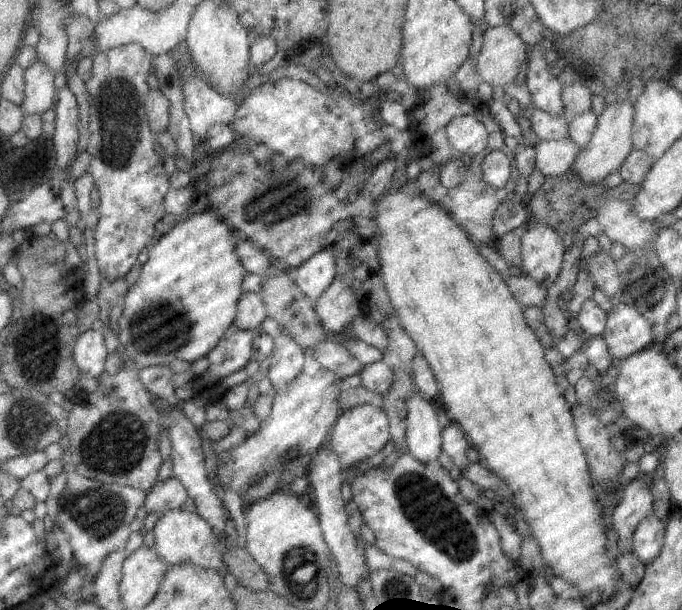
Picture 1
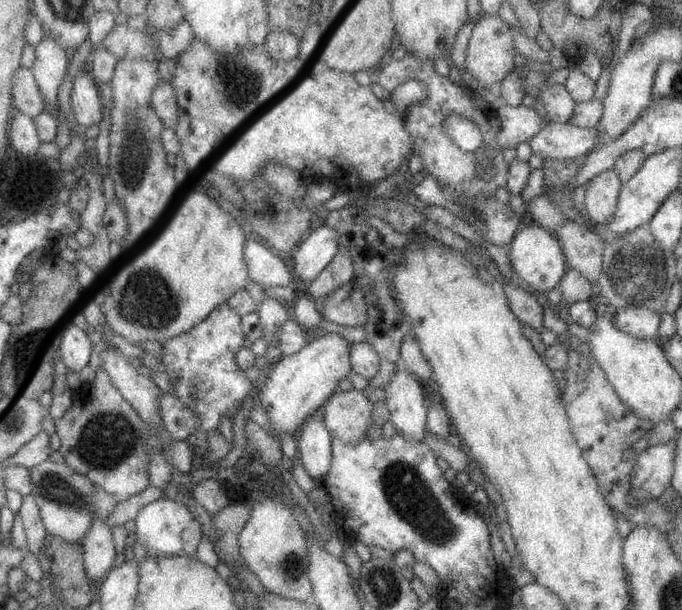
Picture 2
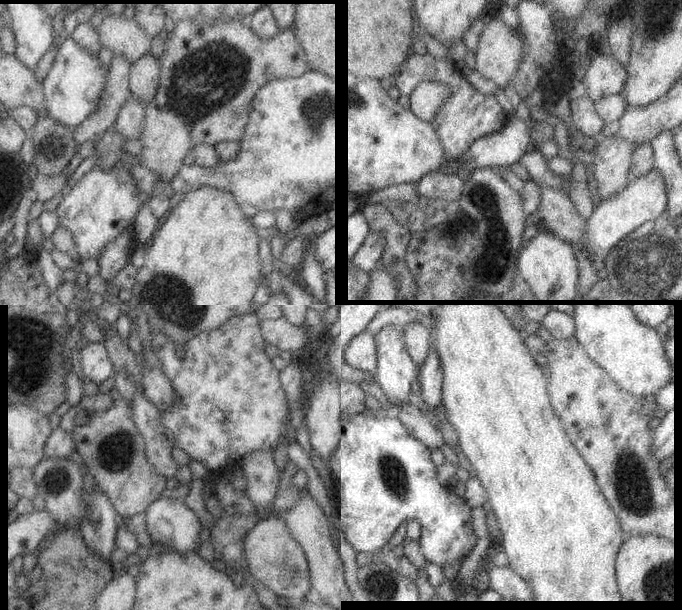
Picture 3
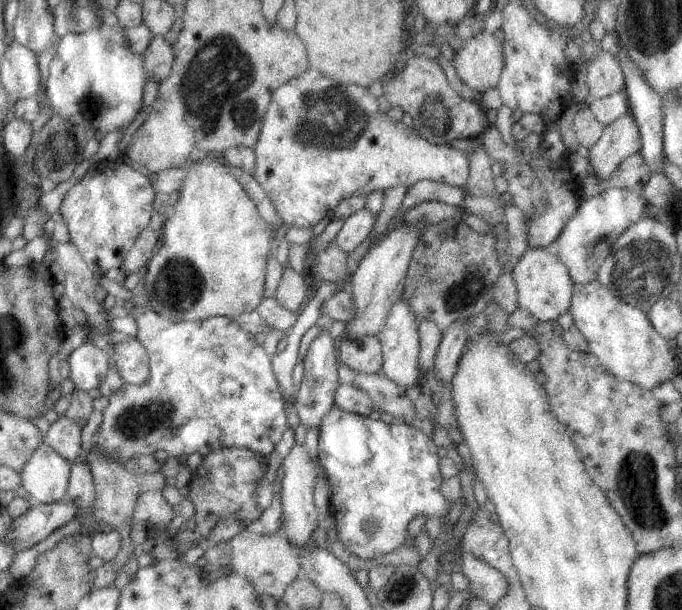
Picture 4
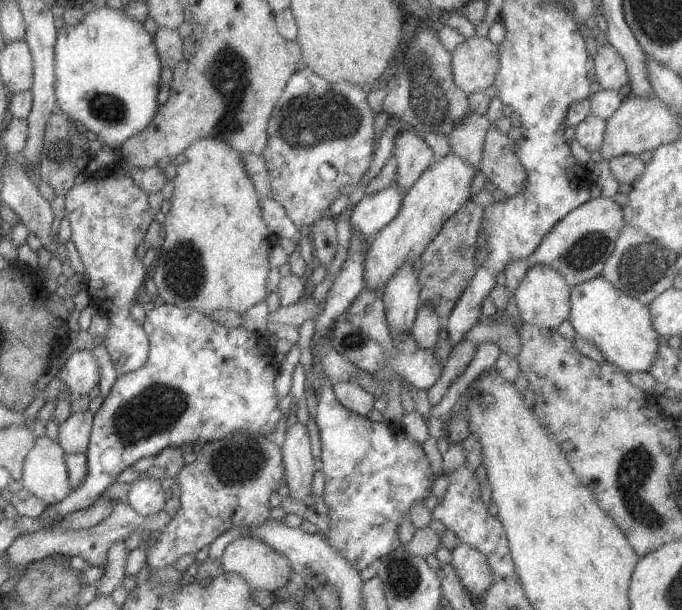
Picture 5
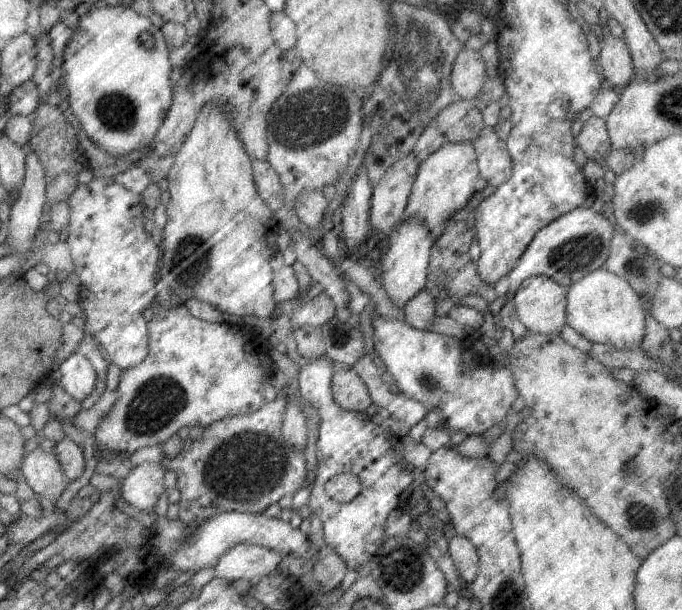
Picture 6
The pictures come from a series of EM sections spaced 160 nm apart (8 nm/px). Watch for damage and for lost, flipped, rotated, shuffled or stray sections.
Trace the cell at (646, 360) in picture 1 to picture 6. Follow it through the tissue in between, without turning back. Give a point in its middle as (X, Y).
(602, 307)

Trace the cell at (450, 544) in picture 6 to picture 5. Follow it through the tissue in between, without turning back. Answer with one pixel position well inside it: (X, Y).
(470, 565)

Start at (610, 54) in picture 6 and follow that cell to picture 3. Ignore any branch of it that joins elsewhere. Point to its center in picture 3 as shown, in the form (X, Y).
(605, 77)

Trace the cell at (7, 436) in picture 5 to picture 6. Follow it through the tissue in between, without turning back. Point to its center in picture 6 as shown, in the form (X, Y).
(2, 448)

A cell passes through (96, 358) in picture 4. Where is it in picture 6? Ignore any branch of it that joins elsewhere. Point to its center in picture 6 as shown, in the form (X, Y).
(78, 379)

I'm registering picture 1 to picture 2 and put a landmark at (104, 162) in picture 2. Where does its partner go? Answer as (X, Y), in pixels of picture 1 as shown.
(88, 149)

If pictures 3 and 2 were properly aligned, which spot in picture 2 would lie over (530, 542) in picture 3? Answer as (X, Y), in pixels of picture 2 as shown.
(535, 549)

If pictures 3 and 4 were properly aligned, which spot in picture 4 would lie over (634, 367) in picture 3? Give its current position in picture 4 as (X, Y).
(642, 376)

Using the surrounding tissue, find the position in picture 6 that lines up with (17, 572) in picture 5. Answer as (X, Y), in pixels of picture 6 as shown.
(17, 572)

